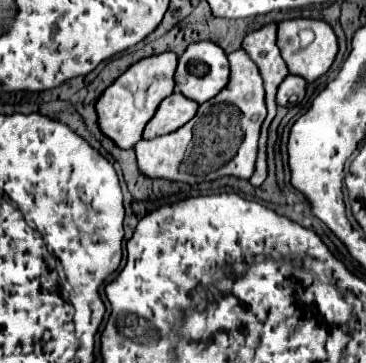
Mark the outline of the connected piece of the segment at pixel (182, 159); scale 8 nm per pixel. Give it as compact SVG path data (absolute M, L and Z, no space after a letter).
M235 50L227 58L231 66L229 86L223 88L215 98L199 104L199 110L191 122L183 124L183 128L171 134L153 140L139 140L133 146L137 168L143 176L153 180L159 178L169 182L199 184L217 180L221 176L247 180L253 174L259 128L267 114L263 80L259 68L243 50Z

